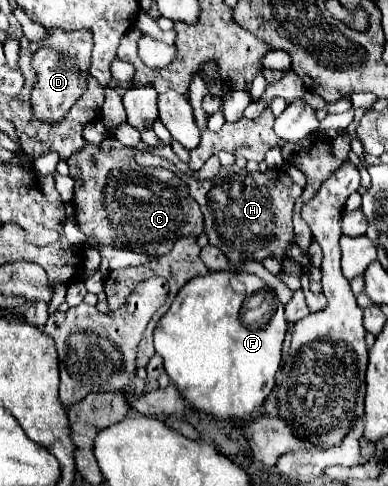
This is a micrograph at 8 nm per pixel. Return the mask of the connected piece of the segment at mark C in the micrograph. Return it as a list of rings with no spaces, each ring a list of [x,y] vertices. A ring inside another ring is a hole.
[[[105,137],[101,143],[93,145],[87,143],[79,153],[73,153],[67,159],[71,177],[79,173],[83,185],[79,191],[75,191],[73,207],[77,215],[77,225],[87,233],[87,237],[93,237],[101,245],[111,245],[117,249],[129,249],[135,253],[145,255],[163,255],[169,253],[173,243],[179,237],[185,235],[201,235],[203,233],[203,213],[197,203],[187,203],[189,195],[181,191],[181,179],[163,169],[163,167],[141,167],[135,163],[135,149],[123,147],[111,137]]]

